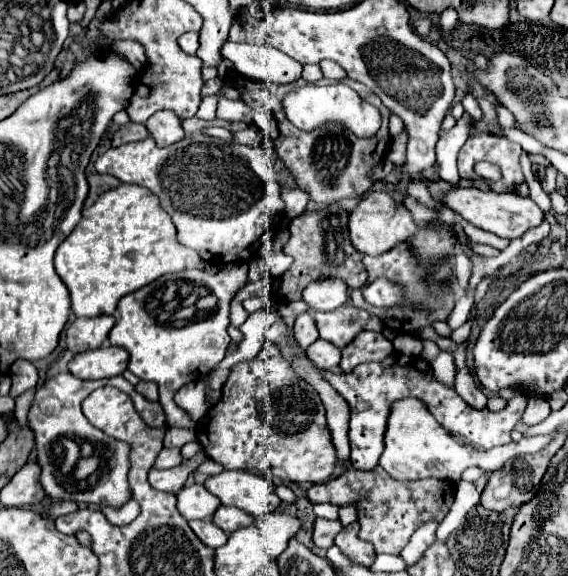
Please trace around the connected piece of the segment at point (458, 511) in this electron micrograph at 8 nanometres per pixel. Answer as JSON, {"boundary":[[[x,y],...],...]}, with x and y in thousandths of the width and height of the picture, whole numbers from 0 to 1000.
{"boundary":[[[810,833],[810,837],[803,840],[803,868],[799,868],[799,875],[796,875],[789,896],[775,906],[775,913],[771,913],[771,920],[768,920],[768,938],[785,941],[789,931],[792,931],[792,924],[813,906],[817,892],[820,892],[831,878],[838,878],[842,872],[845,872],[845,858],[838,854],[835,840]]]}

